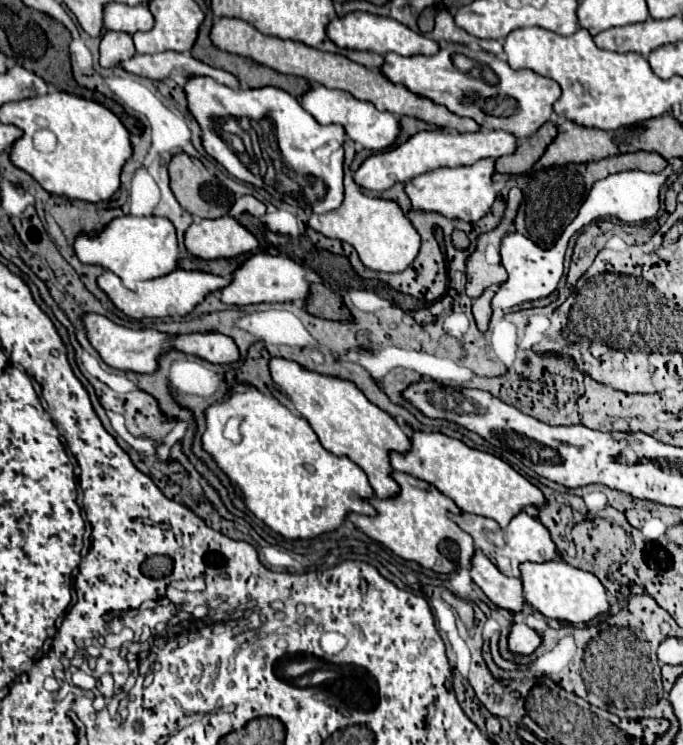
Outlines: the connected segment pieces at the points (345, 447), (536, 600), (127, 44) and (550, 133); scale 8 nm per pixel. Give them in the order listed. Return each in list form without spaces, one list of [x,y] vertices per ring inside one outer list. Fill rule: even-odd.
[[[284,358],[270,360],[270,374],[274,384],[290,398],[294,408],[310,422],[312,430],[318,434],[322,446],[336,454],[348,456],[354,464],[358,464],[366,476],[374,494],[378,498],[396,498],[400,492],[398,482],[392,478],[390,452],[406,454],[410,452],[410,438],[402,432],[396,420],[372,404],[352,382],[316,374],[304,370],[300,364]]]
[[[560,556],[542,564],[526,562],[520,566],[520,570],[522,570],[522,586],[526,602],[546,618],[568,624],[586,624],[610,610],[610,604],[606,600],[608,592],[602,586],[602,582],[594,574],[566,564]]]
[[[108,30],[100,40],[100,66],[110,68],[116,66],[122,58],[130,58],[136,54],[132,36],[126,32]]]
[[[546,122],[534,136],[528,136],[526,140],[518,142],[518,148],[510,156],[500,156],[496,160],[496,172],[502,174],[524,174],[532,168],[532,164],[544,154],[546,146],[556,136],[556,126],[552,122]]]

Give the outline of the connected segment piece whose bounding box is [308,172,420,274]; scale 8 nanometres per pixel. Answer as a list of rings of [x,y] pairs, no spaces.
[[[346,172],[344,178],[342,206],[326,214],[312,214],[308,218],[308,226],[328,238],[336,238],[350,244],[358,252],[362,264],[368,270],[376,272],[392,272],[392,274],[404,272],[414,262],[420,250],[420,236],[410,224],[410,220],[402,214],[402,210],[394,202],[362,194],[354,184],[350,172]]]

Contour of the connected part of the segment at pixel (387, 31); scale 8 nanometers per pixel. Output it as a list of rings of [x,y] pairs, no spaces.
[[[350,12],[342,18],[334,18],[328,28],[326,28],[328,38],[338,46],[338,48],[352,48],[352,50],[364,50],[364,52],[376,52],[376,54],[386,54],[386,52],[396,52],[402,56],[412,56],[412,54],[436,54],[438,52],[438,42],[412,32],[408,26],[400,24],[398,20],[384,18],[384,16],[374,16],[368,12]]]

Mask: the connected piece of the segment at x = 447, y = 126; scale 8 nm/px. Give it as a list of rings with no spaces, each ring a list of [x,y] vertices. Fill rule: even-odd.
[[[220,18],[218,22],[214,22],[214,26],[210,30],[210,40],[220,50],[252,58],[254,62],[264,64],[268,68],[274,68],[282,74],[302,76],[302,78],[318,82],[326,88],[350,92],[354,98],[366,100],[366,102],[374,104],[378,110],[394,112],[396,116],[412,116],[412,118],[424,120],[440,130],[456,130],[456,132],[478,132],[480,130],[480,126],[472,118],[456,116],[456,114],[448,112],[444,106],[438,106],[426,98],[420,98],[400,84],[388,82],[378,70],[366,70],[362,64],[356,64],[356,62],[348,60],[346,56],[322,52],[322,50],[310,48],[310,46],[296,42],[296,40],[282,40],[282,38],[266,36],[266,34],[258,32],[252,24],[246,24],[244,20],[238,20],[238,18]]]

